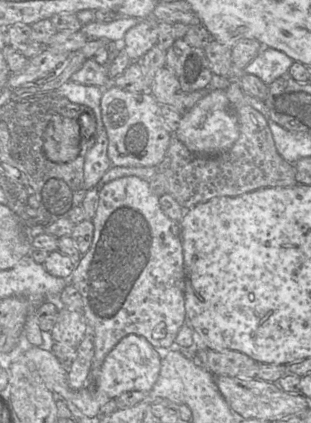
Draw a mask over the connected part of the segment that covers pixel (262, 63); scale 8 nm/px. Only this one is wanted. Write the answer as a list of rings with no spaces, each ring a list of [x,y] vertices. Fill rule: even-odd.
[[[264,47],[259,54],[245,67],[244,74],[254,75],[265,84],[270,85],[280,76],[288,73],[294,60],[285,53]]]

